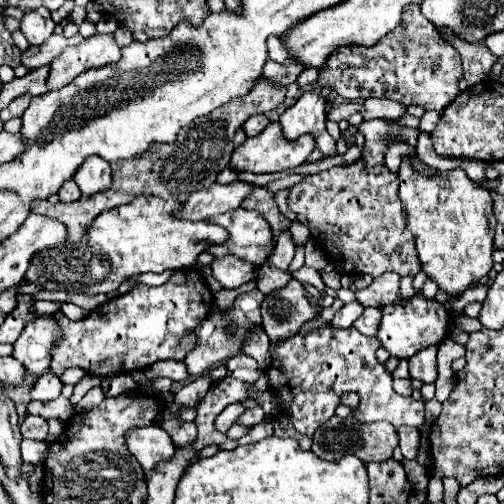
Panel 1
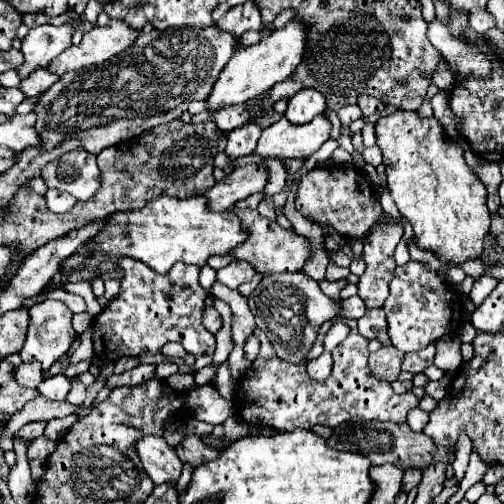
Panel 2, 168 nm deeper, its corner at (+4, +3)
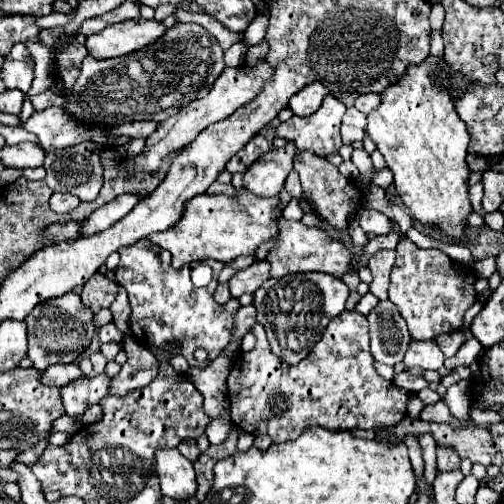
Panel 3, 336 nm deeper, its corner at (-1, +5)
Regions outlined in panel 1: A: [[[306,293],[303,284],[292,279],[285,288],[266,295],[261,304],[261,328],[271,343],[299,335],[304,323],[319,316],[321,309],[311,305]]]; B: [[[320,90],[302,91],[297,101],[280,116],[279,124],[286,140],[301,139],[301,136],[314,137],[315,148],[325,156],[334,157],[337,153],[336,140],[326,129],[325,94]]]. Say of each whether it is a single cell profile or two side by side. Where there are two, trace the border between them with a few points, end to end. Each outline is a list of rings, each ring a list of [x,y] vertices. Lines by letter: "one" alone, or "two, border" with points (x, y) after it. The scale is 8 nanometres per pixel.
A: one
B: one

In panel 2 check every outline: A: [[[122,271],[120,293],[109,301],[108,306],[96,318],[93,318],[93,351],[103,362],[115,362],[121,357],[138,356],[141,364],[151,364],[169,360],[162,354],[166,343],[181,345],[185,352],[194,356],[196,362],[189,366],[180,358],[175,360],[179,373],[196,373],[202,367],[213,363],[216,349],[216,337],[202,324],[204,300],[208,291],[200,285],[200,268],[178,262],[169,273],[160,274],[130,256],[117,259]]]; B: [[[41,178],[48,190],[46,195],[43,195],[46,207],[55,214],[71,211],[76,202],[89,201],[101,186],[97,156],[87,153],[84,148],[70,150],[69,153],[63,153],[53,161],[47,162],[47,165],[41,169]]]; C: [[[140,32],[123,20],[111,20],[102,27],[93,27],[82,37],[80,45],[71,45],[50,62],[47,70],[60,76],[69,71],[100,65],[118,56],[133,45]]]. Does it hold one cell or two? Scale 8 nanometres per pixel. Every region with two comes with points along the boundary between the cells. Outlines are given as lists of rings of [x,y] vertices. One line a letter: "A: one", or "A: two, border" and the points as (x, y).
A: one
B: two, border (47, 189), (57, 188), (63, 190), (68, 192), (77, 201)
C: one

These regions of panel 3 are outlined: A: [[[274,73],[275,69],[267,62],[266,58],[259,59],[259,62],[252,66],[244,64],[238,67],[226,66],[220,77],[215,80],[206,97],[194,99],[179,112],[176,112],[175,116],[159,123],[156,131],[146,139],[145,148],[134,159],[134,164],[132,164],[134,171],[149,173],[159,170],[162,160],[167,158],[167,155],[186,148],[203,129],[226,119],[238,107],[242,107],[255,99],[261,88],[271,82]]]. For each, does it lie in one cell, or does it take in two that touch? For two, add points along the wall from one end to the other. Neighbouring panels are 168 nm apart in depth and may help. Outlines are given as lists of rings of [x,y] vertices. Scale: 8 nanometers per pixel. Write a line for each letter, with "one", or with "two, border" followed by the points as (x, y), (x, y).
A: one

